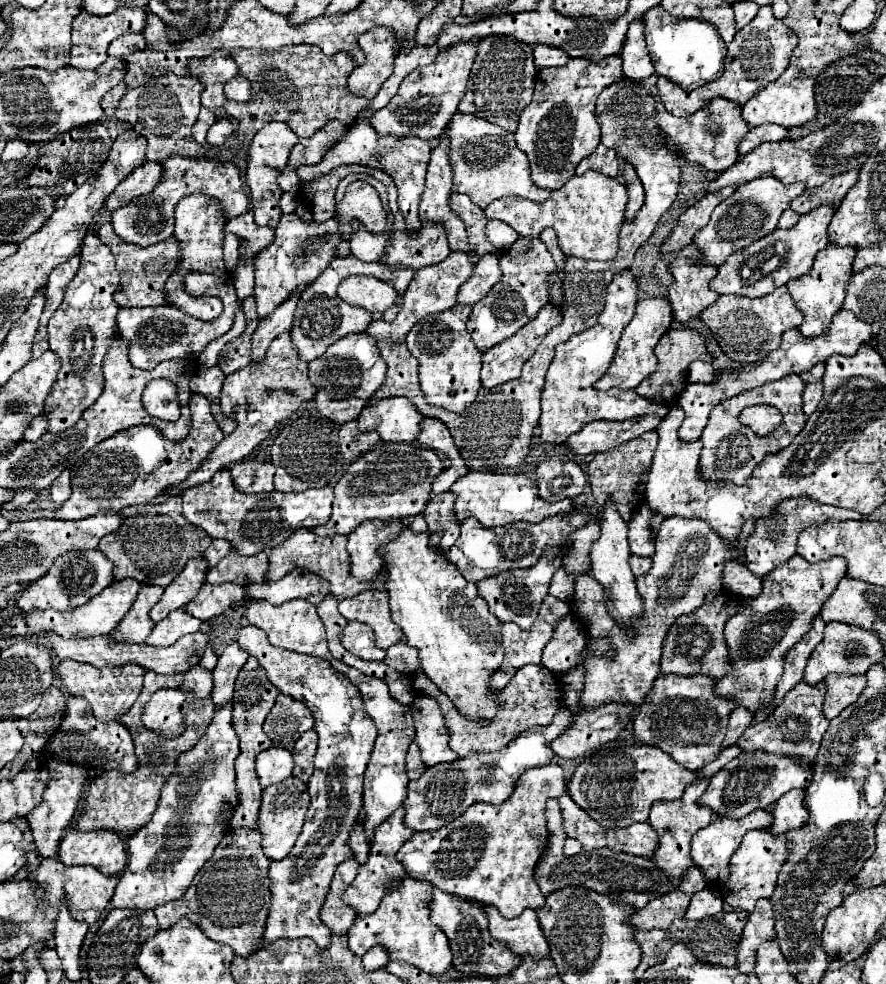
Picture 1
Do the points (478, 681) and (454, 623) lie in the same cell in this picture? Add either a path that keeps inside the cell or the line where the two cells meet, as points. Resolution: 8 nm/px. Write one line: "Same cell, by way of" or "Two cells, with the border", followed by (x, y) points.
Same cell, by way of (474, 663)

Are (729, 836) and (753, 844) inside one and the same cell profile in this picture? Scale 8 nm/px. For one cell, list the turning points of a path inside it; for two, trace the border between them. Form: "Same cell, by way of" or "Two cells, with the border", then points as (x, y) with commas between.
Two cells, with the border (719, 887), (725, 883), (725, 880), (728, 880), (729, 862), (732, 860), (737, 848), (740, 848), (745, 834), (751, 830), (768, 829)

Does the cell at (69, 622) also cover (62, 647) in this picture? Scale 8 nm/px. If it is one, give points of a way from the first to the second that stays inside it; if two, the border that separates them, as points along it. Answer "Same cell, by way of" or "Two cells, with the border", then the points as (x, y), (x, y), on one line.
Two cells, with the border (36, 639), (40, 635), (45, 635), (47, 632), (54, 632), (59, 636), (69, 638), (90, 638), (91, 636), (110, 634)

